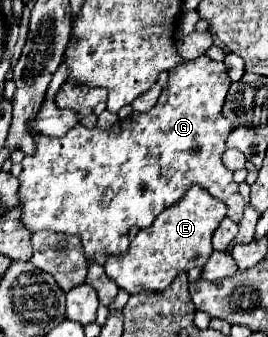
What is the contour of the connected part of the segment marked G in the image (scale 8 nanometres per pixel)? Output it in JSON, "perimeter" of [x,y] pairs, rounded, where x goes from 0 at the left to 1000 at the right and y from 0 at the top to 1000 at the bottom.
{"perimeter":[[[776,166],[679,184],[634,208],[627,255],[604,267],[582,315],[545,338],[485,338],[478,356],[440,356],[410,386],[321,380],[306,368],[276,374],[246,404],[127,404],[134,451],[119,463],[90,463],[82,516],[75,516],[75,617],[90,671],[112,688],[194,682],[276,694],[306,712],[313,754],[328,766],[328,825],[336,843],[366,866],[366,890],[388,908],[410,908],[440,872],[440,849],[396,819],[388,795],[343,772],[358,754],[388,760],[448,760],[478,742],[478,682],[493,671],[552,677],[567,653],[664,599],[709,546],[739,546],[784,576],[813,576],[813,593],[843,599],[858,641],[873,659],[903,647],[910,588],[888,570],[888,546],[866,534],[866,510],[828,487],[828,451],[843,445],[843,404],[866,386],[866,368],[828,350],[821,326],[858,255],[858,231],[843,220],[843,196],[828,184],[799,184]]]}

